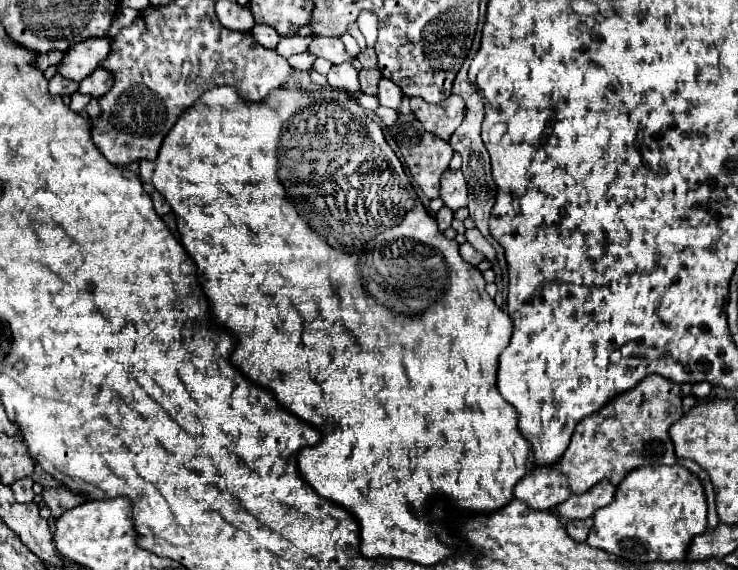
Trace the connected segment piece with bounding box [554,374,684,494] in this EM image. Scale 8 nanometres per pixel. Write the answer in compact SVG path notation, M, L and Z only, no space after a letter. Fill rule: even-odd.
M646 376L634 388L614 396L602 410L586 416L574 430L564 456L554 464L568 478L572 494L584 494L600 480L620 484L622 476L644 464L674 464L676 454L668 428L684 414L680 384L664 376Z

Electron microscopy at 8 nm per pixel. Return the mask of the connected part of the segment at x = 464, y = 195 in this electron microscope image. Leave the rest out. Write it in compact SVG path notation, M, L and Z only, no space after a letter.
M446 170L442 174L440 198L454 212L468 206L468 186L460 170Z

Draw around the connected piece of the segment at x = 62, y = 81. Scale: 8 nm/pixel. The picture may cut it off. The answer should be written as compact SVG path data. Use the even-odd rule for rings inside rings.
M54 74L52 80L48 82L48 90L50 90L50 94L58 94L58 96L74 94L74 92L78 90L78 82L74 82L74 80L66 80L64 76Z

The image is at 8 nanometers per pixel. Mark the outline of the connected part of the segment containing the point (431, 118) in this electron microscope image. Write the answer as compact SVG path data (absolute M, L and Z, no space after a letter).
M448 96L442 104L428 104L422 98L412 98L412 112L422 122L426 132L450 140L454 130L462 124L466 106L462 104L460 96Z

